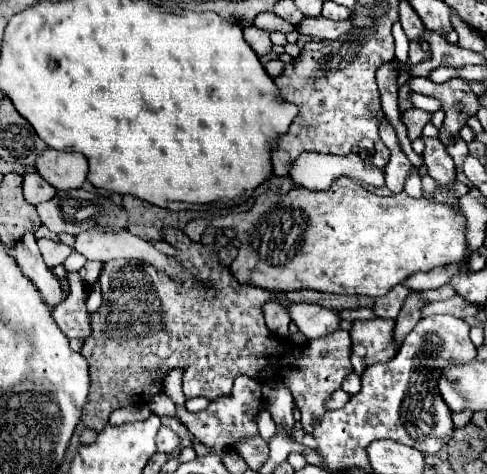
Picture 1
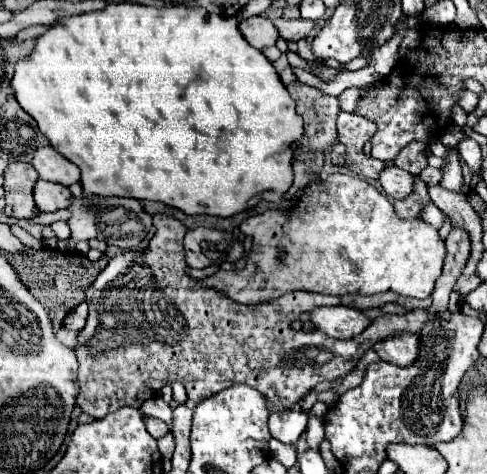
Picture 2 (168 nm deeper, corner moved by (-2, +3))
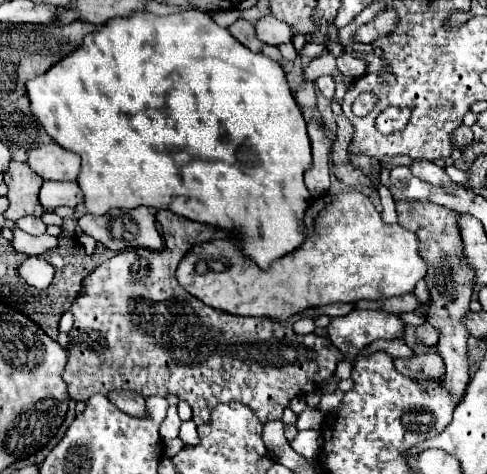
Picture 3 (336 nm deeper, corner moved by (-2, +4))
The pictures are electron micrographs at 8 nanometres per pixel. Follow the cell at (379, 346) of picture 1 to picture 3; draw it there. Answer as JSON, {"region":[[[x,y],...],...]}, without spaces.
{"region":[[[422,353],[394,359],[394,367],[410,379],[436,379],[444,375],[444,359],[438,353]]]}

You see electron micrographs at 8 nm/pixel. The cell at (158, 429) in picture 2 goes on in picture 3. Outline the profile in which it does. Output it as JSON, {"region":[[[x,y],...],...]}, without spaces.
{"region":[[[114,391],[114,393],[108,395],[108,399],[110,399],[118,409],[122,409],[124,413],[128,413],[128,415],[132,415],[132,417],[146,417],[146,415],[148,415],[144,397],[138,395],[138,393]]]}

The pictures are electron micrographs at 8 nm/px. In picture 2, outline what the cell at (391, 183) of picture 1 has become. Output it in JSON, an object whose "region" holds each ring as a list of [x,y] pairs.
{"region":[[[416,176],[416,188],[412,192],[412,196],[408,196],[406,200],[396,200],[394,202],[394,210],[400,218],[404,220],[414,220],[414,218],[420,218],[422,214],[422,208],[424,204],[430,202],[430,196],[428,196],[428,190],[426,190],[426,184]]]}

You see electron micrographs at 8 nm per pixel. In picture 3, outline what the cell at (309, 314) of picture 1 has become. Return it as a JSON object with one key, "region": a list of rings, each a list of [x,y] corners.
{"region":[[[354,309],[344,317],[334,317],[328,325],[328,337],[344,355],[344,359],[337,365],[334,376],[339,380],[350,378],[354,357],[360,353],[360,349],[364,349],[366,345],[370,345],[376,339],[402,337],[402,331],[404,331],[404,323],[400,321],[400,317],[384,313],[384,311],[358,311],[358,309]]]}

